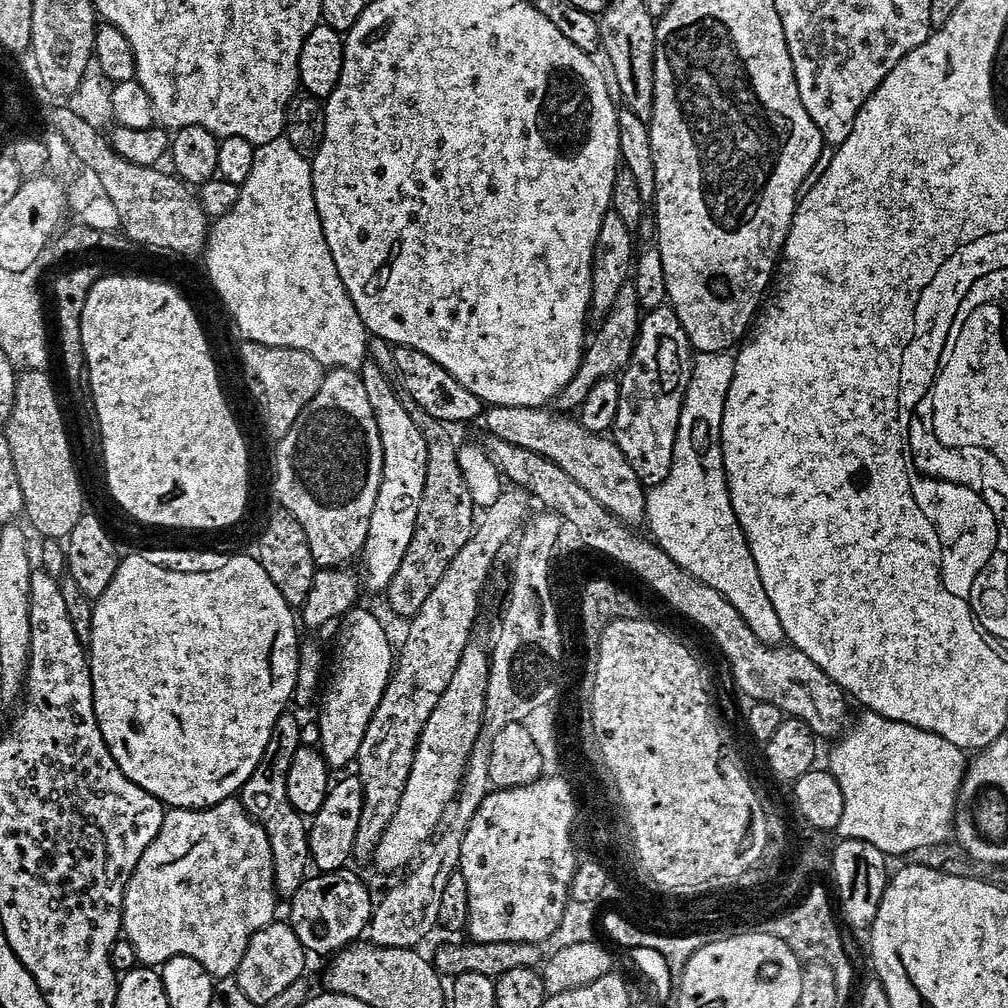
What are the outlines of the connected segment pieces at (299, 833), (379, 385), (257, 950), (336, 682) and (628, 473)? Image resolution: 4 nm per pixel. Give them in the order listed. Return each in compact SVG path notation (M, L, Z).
M291 714L280 716L278 722L274 722L274 734L266 746L266 754L262 754L262 762L258 762L254 774L238 793L238 799L244 805L245 812L266 830L272 851L272 872L276 876L276 891L284 898L292 897L304 884L310 872L309 825L305 817L301 816L298 810L294 810L288 793L290 762L294 762L294 754L301 746L299 722Z
M371 362L362 369L366 394L370 397L370 406L374 406L374 418L378 422L378 434L382 434L382 454L384 455L383 480L379 487L378 499L371 515L367 544L362 553L366 564L366 586L374 591L385 593L394 575L398 572L402 560L410 548L417 529L418 510L421 509L422 494L425 492L426 466L428 451L426 438L414 422L414 418L402 406L389 373Z
M284 922L267 924L253 934L252 941L246 946L246 954L235 975L237 984L242 988L243 994L250 998L250 1002L257 1006L273 1002L274 998L305 975L304 956L306 957L306 950L292 927Z
M362 607L350 609L339 625L340 653L336 656L336 673L320 704L319 747L332 770L344 768L359 757L362 738L366 736L394 671L394 647L386 636L385 621Z
M492 406L483 413L482 424L488 427L489 437L525 447L555 462L559 468L566 470L566 474L570 474L570 478L574 478L574 482L578 482L578 486L582 486L582 490L589 492L598 503L606 506L606 510L610 510L610 514L625 524L636 526L639 520L641 523L648 511L646 488L631 469L626 454L622 454L615 439L607 440L568 416L548 411L552 410L547 407Z

